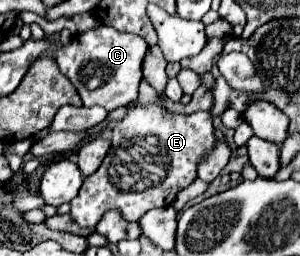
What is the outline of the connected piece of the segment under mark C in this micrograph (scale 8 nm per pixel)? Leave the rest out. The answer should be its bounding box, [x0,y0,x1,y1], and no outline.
[53,25,147,111]

